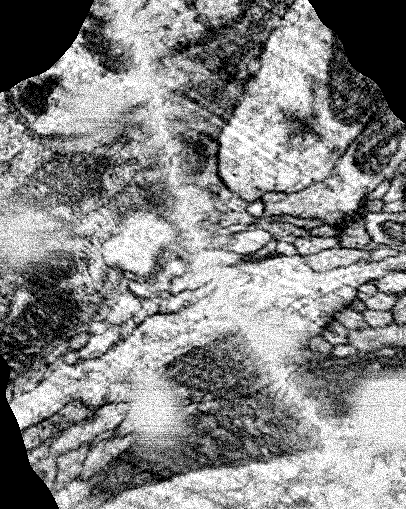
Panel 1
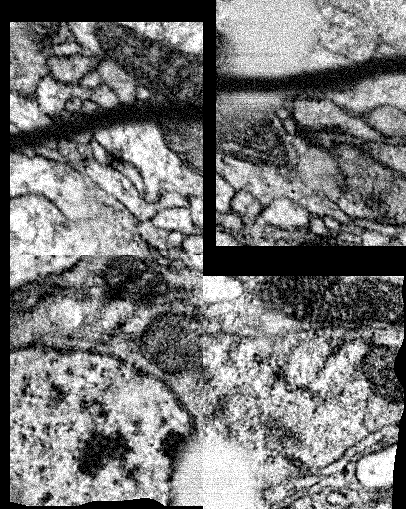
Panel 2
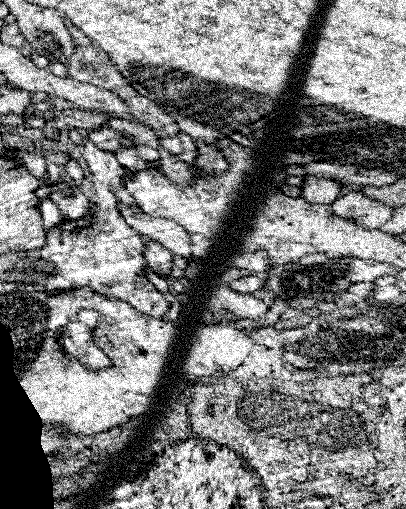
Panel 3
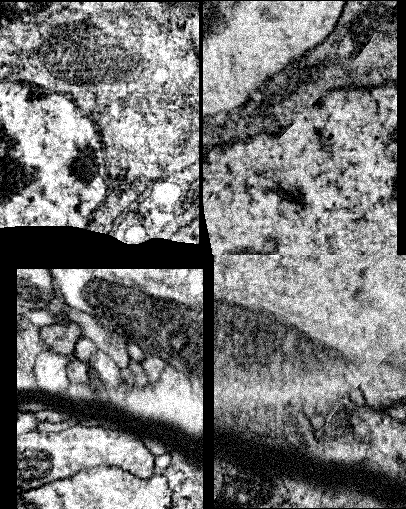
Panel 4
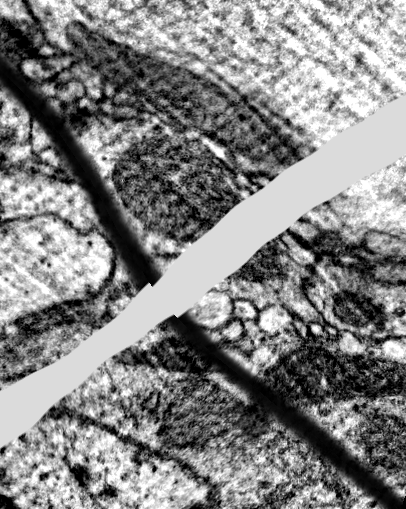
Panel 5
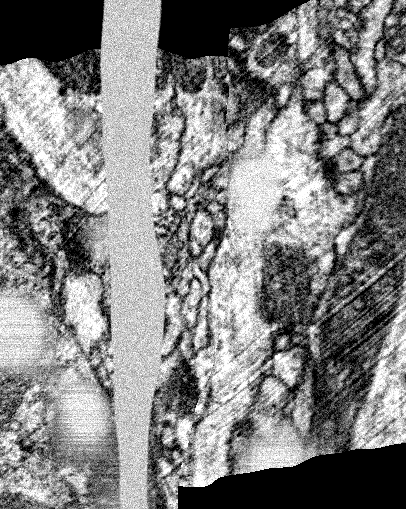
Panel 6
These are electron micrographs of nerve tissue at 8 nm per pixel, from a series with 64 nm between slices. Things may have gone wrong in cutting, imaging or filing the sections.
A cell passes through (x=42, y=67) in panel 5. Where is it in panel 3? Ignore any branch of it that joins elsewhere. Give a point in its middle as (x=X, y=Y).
(x=74, y=119)

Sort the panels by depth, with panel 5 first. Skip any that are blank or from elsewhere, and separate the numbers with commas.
5, 2, 4, 1, 6, 3

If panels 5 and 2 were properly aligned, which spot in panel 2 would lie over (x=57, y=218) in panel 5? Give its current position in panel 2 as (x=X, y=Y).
(x=48, y=198)

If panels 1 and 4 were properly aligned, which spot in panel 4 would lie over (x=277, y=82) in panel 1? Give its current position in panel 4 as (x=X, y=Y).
(x=259, y=63)

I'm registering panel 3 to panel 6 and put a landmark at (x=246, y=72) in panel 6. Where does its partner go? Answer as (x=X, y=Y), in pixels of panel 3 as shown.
(x=80, y=221)

